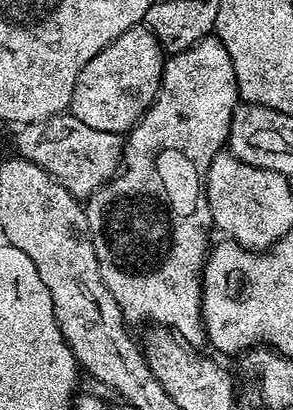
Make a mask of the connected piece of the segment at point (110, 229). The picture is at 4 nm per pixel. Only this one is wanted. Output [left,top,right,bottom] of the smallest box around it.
[84,35,241,346]

